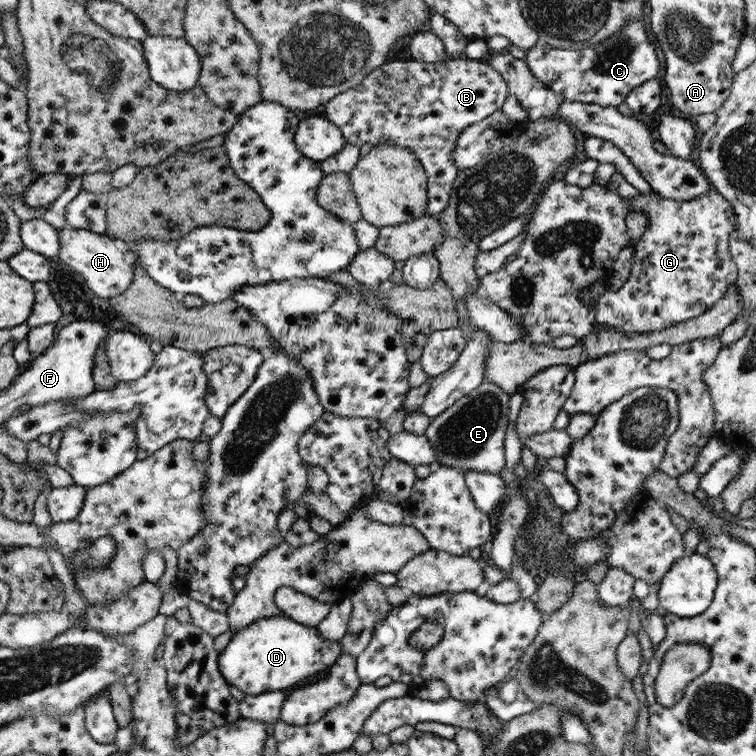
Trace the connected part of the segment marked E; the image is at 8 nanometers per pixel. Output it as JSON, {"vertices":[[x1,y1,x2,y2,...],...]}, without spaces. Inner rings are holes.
{"vertices":[[483,382,478,388,454,401,442,414,434,417,426,430,425,436,434,452,438,466,456,469,466,473,486,472,500,475,505,468,505,441,509,428,509,393,495,384]]}

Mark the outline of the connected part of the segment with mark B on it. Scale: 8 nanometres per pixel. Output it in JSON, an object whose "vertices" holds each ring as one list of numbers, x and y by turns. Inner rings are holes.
{"vertices":[[396,57,377,66,357,86,328,101,322,114,340,127,346,143,360,147,364,143,370,143,374,147,386,143,396,147,408,147,410,152,418,157,426,171,428,184,426,215,435,216,446,209,450,201,452,183,462,171,454,166,450,156,460,131,500,110,508,95,508,86,502,76,483,60,462,57,427,63]]}

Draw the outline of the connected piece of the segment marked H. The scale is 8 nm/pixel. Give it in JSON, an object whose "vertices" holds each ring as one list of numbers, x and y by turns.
{"vertices":[[65,227,58,231,59,260,72,266,74,272,84,277,88,288,100,298,114,298,125,293,133,284,134,266,122,246,108,234,96,234,90,230,73,230]]}

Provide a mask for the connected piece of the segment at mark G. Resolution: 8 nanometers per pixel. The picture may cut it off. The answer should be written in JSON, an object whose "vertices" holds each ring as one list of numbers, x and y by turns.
{"vertices":[[714,188,708,194,684,202,662,198,656,192,626,199,630,201,630,212,646,214,649,224,637,242,630,243,634,247,634,259,626,284,615,291,606,290,598,298,595,324,600,328,610,326,612,330,624,334,649,333,671,329,674,324,686,322,714,307,728,291,728,285,738,278,737,266,729,250,731,232,737,221,734,206]]}

